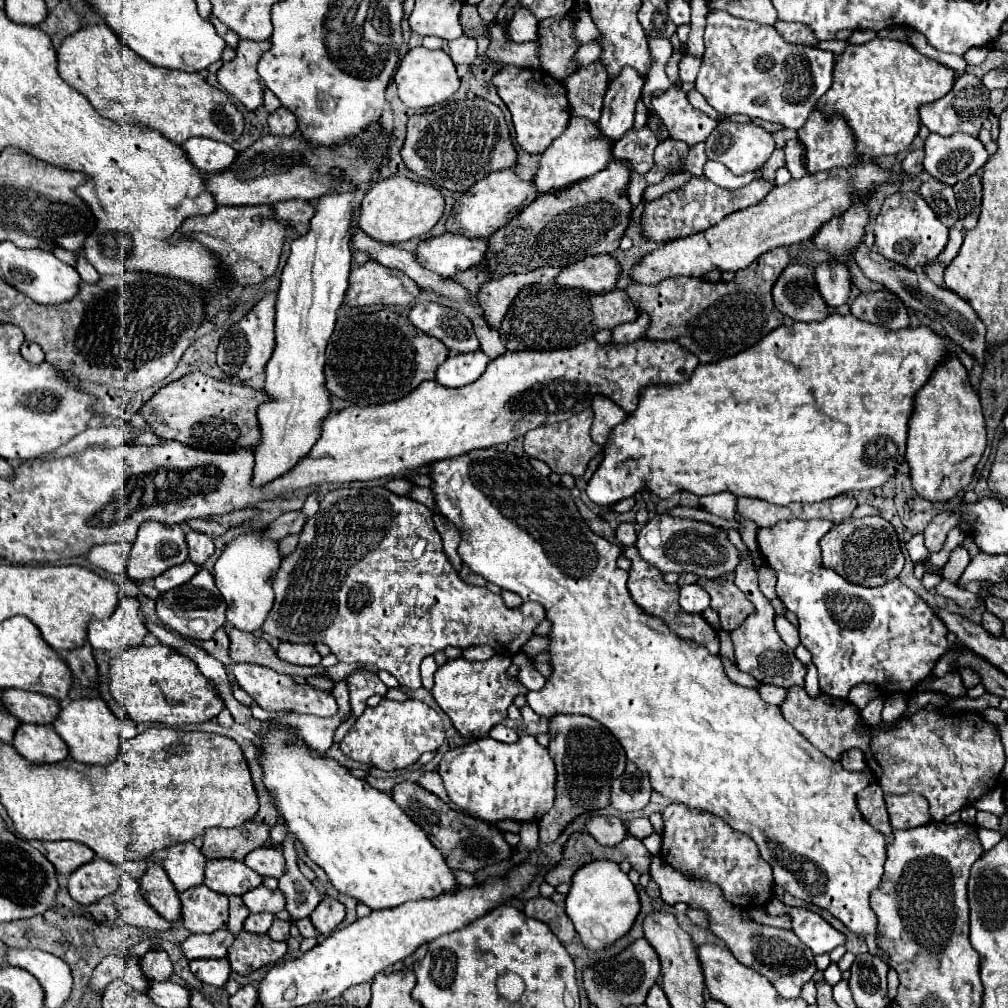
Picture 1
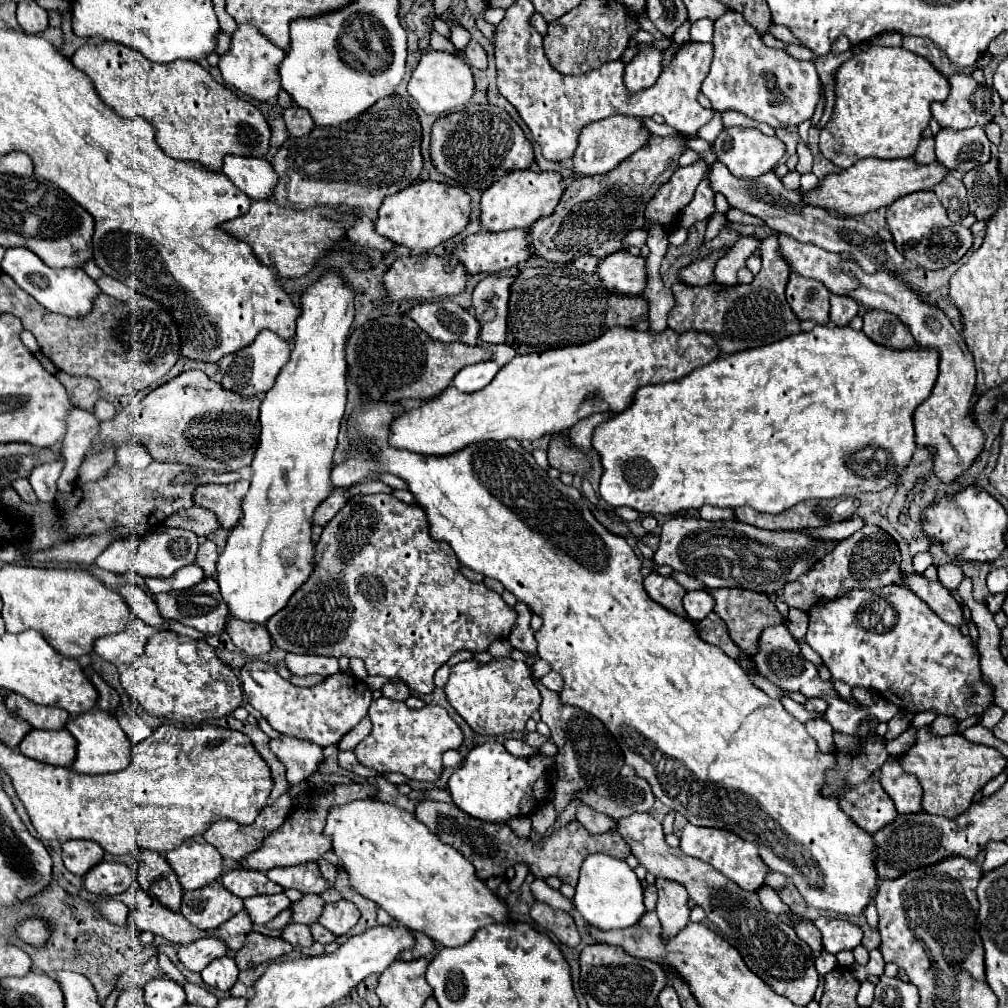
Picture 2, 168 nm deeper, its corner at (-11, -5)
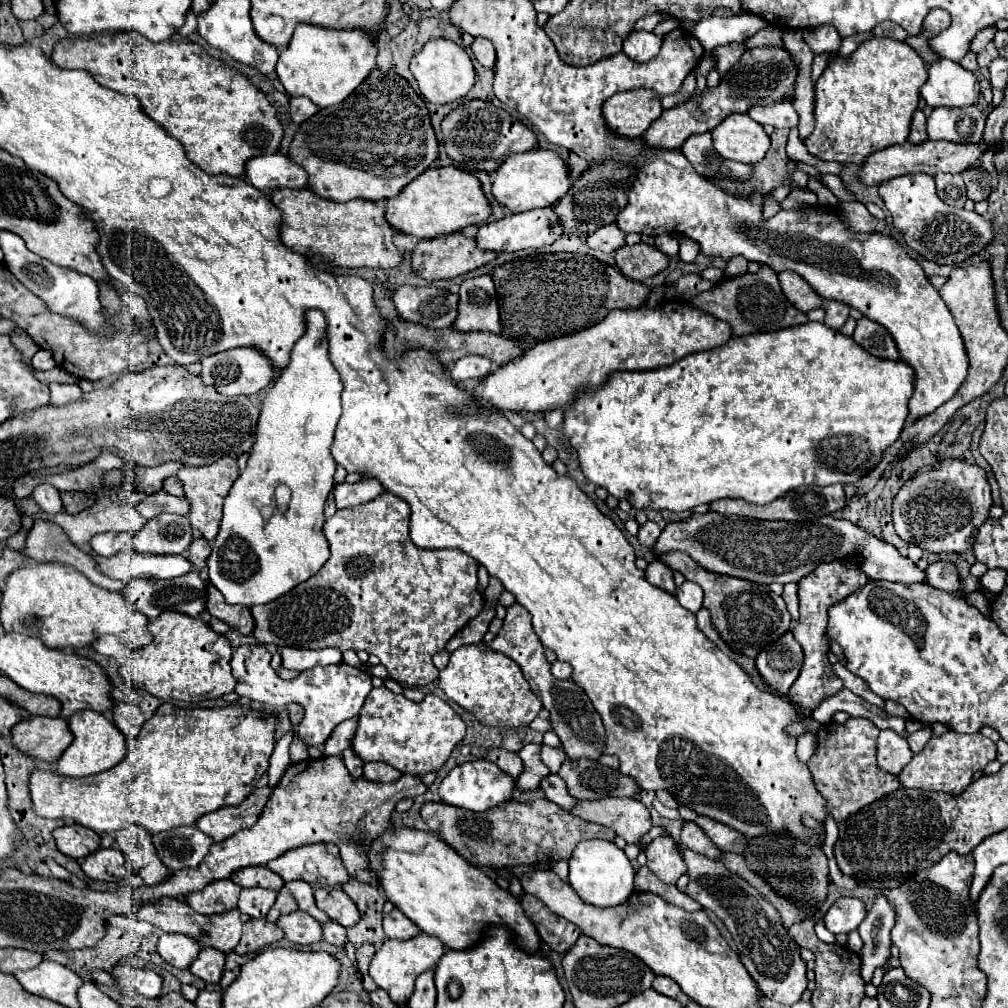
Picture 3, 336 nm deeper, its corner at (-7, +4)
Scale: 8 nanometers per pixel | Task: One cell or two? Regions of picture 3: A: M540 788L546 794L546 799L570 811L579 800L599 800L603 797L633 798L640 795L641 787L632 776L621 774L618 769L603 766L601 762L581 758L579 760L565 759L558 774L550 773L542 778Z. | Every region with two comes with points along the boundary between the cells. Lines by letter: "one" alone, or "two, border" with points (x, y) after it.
A: two, border (557, 775), (566, 784), (567, 790), (577, 800)

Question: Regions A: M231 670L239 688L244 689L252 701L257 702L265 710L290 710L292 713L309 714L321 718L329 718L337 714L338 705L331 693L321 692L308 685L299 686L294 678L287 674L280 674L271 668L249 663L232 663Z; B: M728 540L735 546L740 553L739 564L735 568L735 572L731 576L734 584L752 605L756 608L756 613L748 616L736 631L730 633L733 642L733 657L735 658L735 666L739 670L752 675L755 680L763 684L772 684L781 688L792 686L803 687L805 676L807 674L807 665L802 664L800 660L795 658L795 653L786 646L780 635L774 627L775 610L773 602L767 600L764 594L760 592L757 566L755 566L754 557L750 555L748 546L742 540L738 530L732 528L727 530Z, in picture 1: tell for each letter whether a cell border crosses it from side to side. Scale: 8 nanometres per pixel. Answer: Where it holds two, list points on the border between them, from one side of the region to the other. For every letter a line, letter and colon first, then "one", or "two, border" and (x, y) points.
A: one
B: one

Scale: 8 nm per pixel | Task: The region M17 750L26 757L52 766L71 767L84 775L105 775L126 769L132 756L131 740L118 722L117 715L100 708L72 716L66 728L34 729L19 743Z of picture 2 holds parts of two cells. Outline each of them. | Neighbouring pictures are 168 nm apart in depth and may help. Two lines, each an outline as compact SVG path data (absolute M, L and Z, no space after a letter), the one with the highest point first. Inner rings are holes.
M100 708L72 716L66 723L69 733L77 740L77 755L71 765L73 771L84 775L105 775L126 769L132 756L131 740L118 722L117 715Z
M32 728L19 743L17 750L41 763L71 767L77 755L77 740L67 728L59 730Z

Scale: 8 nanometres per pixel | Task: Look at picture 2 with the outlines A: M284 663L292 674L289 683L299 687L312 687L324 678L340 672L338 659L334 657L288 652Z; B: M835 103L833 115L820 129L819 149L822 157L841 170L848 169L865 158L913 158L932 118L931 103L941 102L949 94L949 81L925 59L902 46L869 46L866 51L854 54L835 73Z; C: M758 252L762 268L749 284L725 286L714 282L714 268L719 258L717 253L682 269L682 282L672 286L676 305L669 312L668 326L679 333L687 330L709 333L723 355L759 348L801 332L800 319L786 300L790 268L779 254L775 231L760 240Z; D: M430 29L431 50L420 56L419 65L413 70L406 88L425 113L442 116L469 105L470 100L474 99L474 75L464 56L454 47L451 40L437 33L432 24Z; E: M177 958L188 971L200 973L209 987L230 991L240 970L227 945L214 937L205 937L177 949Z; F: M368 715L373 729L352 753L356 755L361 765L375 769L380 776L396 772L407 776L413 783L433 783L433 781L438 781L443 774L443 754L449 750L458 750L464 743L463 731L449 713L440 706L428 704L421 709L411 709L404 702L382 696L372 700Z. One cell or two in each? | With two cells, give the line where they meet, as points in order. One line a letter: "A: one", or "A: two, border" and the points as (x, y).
A: two, border (292, 676), (319, 674), (324, 677)
B: one
C: two, border (713, 282), (706, 285), (682, 283)
D: two, border (431, 49), (444, 50), (460, 55)
E: two, border (230, 954), (227, 953), (219, 958), (214, 958), (200, 972)
F: one

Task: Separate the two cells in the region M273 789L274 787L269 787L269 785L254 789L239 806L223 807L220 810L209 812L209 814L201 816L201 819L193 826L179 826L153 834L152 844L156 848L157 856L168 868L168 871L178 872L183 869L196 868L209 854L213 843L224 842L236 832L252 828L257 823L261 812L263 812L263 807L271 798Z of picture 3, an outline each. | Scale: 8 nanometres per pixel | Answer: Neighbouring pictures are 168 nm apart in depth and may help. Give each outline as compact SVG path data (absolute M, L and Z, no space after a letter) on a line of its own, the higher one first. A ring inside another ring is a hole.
M269 785L254 789L239 806L223 807L209 812L201 816L196 826L201 832L210 836L214 843L224 842L236 832L252 828L257 823L263 807L271 798L273 789L274 787Z
M196 825L179 826L152 835L157 856L172 872L199 866L213 843L213 839Z

